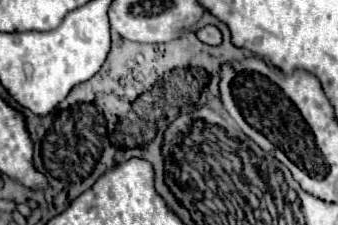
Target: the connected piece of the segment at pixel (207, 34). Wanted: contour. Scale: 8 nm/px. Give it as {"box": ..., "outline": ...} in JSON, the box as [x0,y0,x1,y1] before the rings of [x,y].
{"box":[196,25,222,45],"outline":[[[206,25],[206,27],[198,29],[198,31],[196,31],[196,37],[198,37],[200,41],[204,41],[204,43],[210,43],[210,45],[218,45],[218,43],[222,41],[220,31],[218,31],[216,27],[212,27],[212,25]]]}

